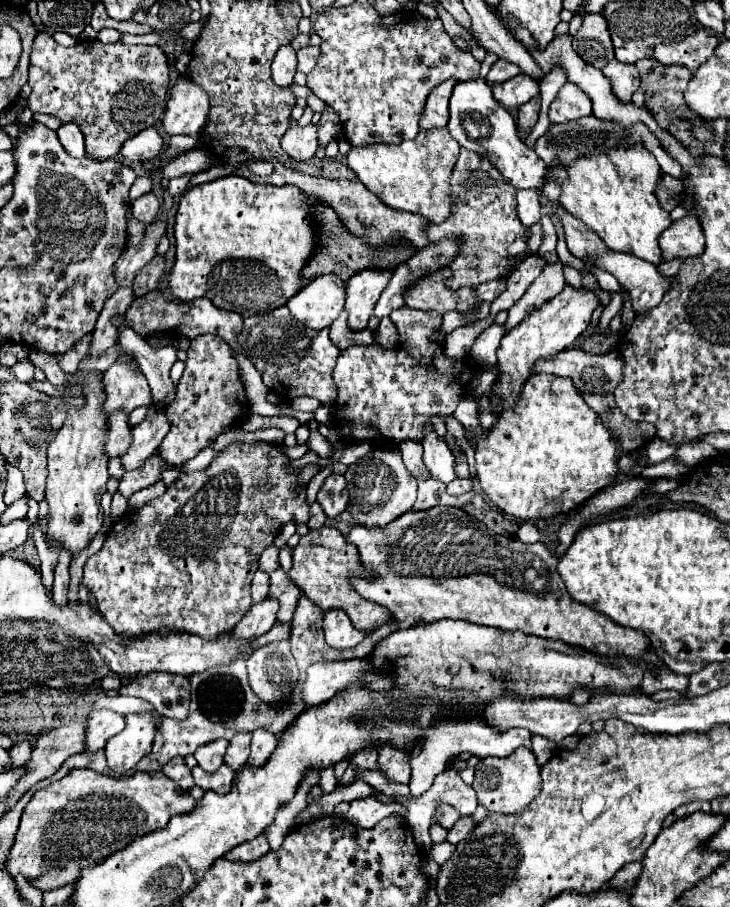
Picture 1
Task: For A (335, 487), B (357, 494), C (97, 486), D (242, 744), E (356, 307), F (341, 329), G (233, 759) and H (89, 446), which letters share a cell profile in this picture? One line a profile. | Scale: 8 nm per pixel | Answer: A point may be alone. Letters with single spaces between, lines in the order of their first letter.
A
B
C H
D G
E
F

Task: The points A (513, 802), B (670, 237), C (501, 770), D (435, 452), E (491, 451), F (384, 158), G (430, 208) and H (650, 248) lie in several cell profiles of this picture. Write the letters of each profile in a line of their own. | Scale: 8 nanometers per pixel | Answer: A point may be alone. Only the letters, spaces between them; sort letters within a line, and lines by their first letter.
A C
B
D
E
F G
H

